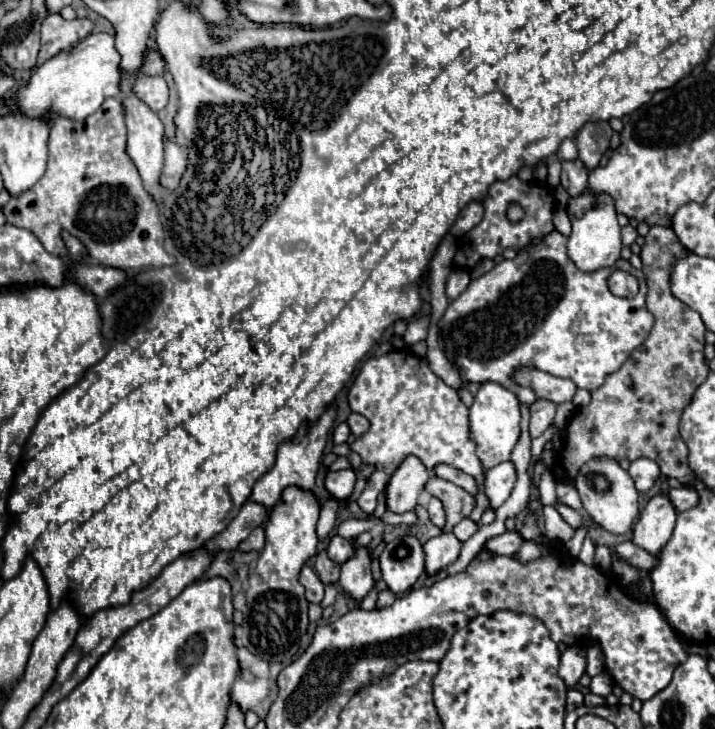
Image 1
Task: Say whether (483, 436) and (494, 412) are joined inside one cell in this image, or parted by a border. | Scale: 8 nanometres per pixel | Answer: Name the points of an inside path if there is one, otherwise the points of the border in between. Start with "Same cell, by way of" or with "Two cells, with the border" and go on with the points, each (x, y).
Same cell, by way of (492, 424)

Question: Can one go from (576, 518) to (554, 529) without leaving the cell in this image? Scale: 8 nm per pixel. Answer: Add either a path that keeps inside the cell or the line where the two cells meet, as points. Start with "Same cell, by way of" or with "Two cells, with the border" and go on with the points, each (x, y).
Two cells, with the border (555, 506), (555, 508), (560, 512), (560, 515), (562, 515), (562, 517), (572, 526), (572, 528), (576, 530)

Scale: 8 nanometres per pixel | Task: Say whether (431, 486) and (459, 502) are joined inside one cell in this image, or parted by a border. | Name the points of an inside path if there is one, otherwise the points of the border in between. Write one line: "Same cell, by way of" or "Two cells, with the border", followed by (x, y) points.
Same cell, by way of (449, 488)

